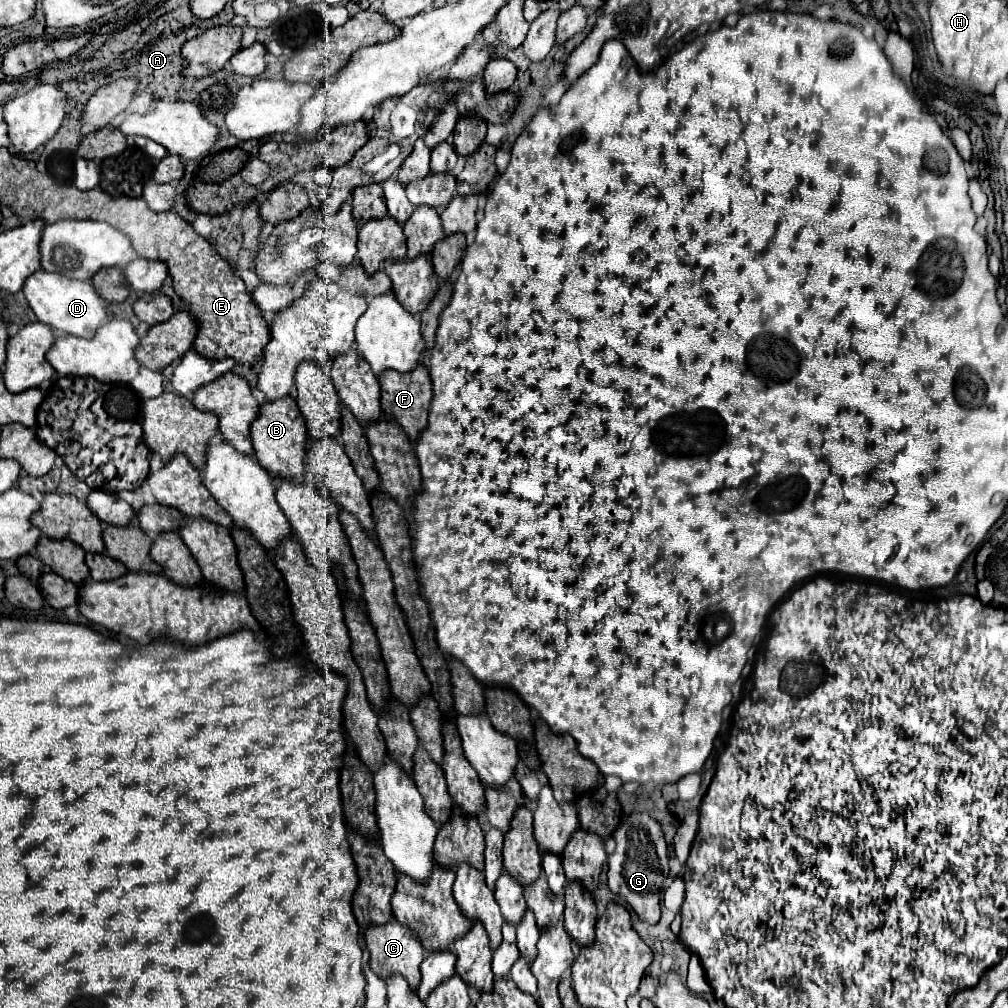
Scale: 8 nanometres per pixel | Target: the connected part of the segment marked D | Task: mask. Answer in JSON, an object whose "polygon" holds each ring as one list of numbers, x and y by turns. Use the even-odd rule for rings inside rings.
{"polygon":[[37,270,31,274,25,284,23,284,23,294,33,308,35,316,49,324,51,328,63,332,63,334,73,334,81,338,91,338,95,330,105,322,107,318,107,302,95,292,91,282,81,282,81,280,71,280,61,274,51,274]]}

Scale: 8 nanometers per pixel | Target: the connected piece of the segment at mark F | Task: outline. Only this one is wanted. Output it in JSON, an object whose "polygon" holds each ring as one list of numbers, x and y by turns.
{"polygon":[[417,364,417,368,413,372,385,372,385,376,379,376,379,384,381,384,381,408,385,412,385,416,391,420,397,420,403,430,407,432,407,436,411,438,411,442,417,440,419,432,425,428,427,424,427,412,429,412,429,404,431,404,431,378,427,372,425,364]]}

